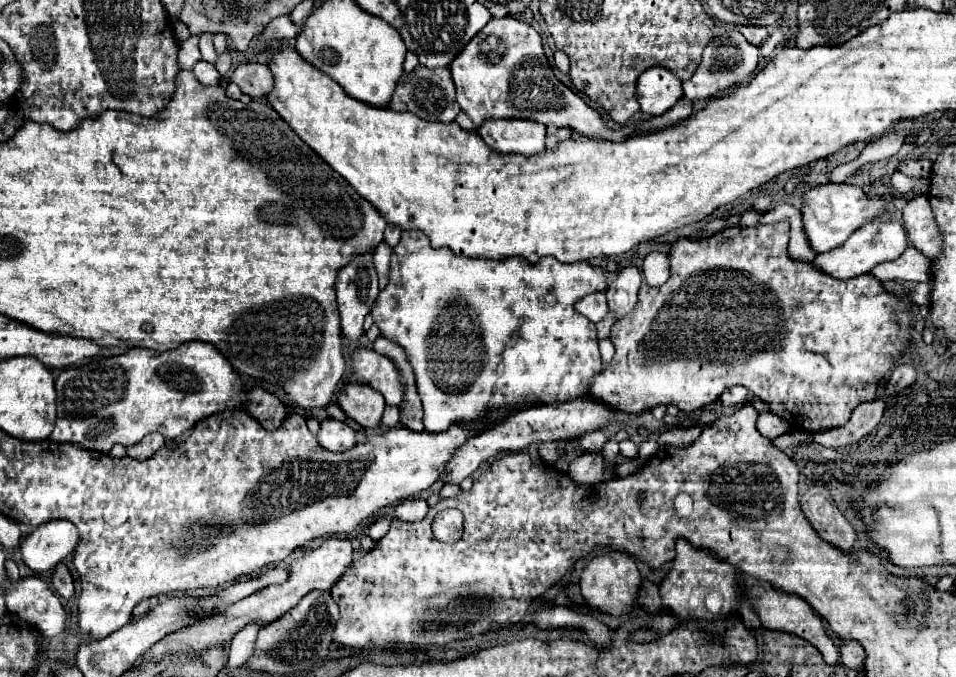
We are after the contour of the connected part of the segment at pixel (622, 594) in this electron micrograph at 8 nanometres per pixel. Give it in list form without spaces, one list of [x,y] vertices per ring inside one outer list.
[[[608,551],[604,555],[590,559],[580,573],[580,591],[586,603],[594,609],[612,615],[622,615],[632,609],[638,587],[640,587],[640,571],[636,567],[636,561],[628,553],[620,553],[620,551]]]

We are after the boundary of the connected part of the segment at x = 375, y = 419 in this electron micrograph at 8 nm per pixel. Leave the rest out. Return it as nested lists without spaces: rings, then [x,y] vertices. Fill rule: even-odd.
[[[346,385],[338,395],[338,405],[350,419],[370,429],[380,427],[382,413],[386,409],[382,393],[370,389],[368,385]]]

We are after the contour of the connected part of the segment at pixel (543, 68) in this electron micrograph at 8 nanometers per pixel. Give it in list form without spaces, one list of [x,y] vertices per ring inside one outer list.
[[[516,17],[490,19],[486,27],[470,41],[470,45],[466,45],[466,49],[456,57],[450,71],[456,85],[456,101],[476,127],[488,119],[528,119],[542,125],[568,127],[588,139],[614,143],[623,142],[633,132],[652,132],[674,125],[688,118],[694,107],[693,103],[680,100],[662,116],[617,131],[608,129],[598,109],[590,107],[572,89],[558,81],[546,59],[542,37],[528,21]]]

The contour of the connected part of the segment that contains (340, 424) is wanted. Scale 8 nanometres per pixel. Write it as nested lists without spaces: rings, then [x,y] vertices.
[[[324,419],[320,423],[320,431],[318,431],[318,443],[334,453],[352,449],[356,445],[356,433],[350,425],[346,425],[344,421],[338,419]]]

